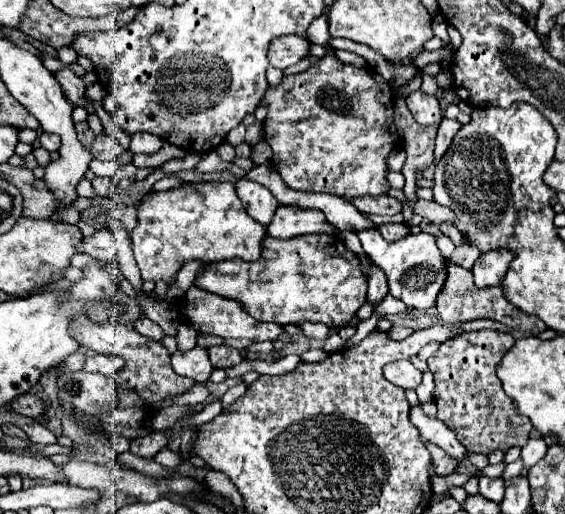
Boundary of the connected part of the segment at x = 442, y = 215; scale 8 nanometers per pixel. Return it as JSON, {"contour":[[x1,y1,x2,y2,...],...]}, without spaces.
{"contour":[[419,199,415,203,415,213,419,213,421,217,429,219,435,225,439,225,439,223,455,225,455,211,449,211,449,207,443,207,443,205,435,203,435,201,423,201,423,199]]}

